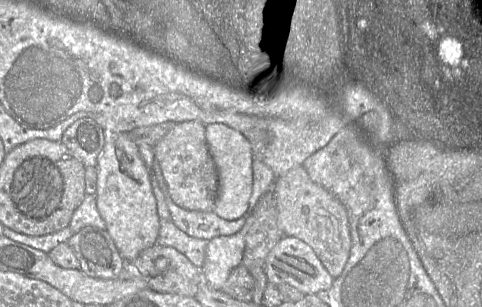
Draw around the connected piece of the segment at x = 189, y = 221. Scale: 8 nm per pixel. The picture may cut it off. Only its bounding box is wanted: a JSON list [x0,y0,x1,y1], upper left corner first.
[163,193,251,241]

